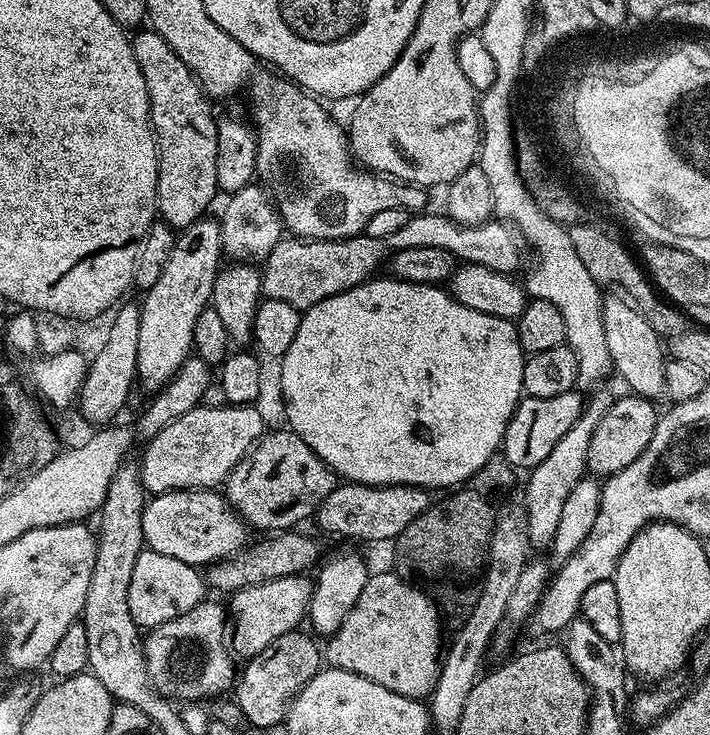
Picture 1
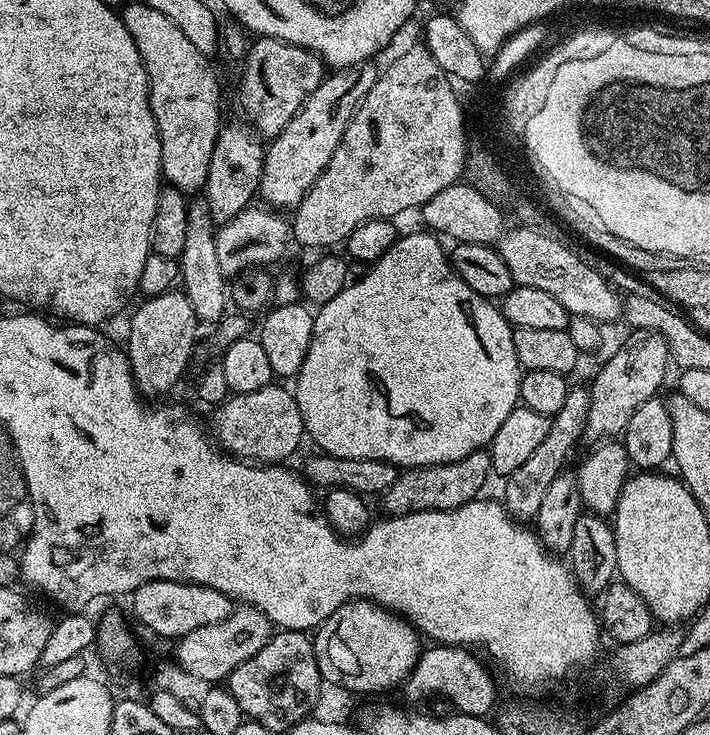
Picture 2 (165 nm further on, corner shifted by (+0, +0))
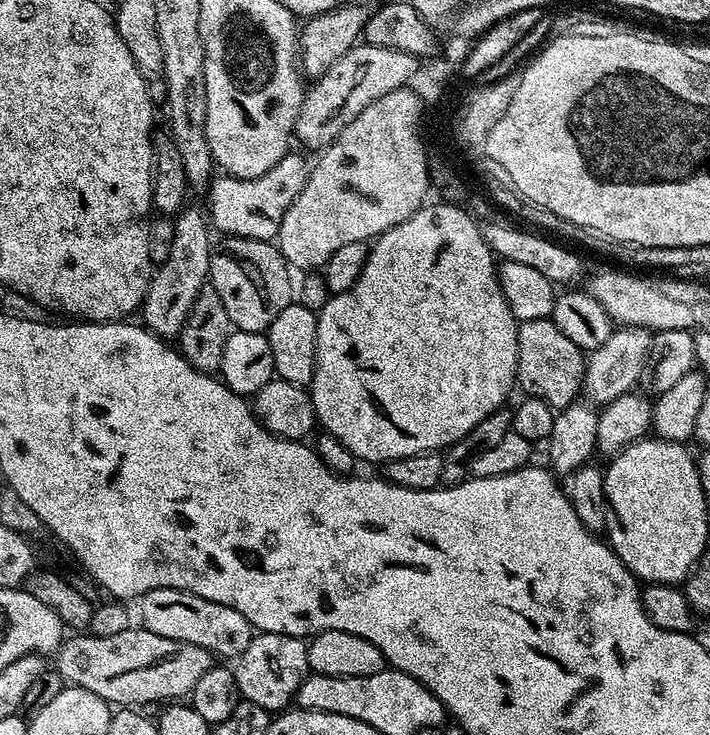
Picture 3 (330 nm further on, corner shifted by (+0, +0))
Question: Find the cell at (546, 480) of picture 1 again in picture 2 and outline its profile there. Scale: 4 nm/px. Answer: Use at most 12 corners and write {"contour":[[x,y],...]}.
{"contour":[[641,328],[590,383],[585,441],[619,437],[670,369]]}

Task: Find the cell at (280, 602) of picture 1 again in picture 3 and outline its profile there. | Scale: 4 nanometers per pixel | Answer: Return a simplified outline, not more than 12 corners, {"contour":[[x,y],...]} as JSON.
{"contour":[[143,626],[69,635],[54,668],[109,706],[187,697],[202,646]]}

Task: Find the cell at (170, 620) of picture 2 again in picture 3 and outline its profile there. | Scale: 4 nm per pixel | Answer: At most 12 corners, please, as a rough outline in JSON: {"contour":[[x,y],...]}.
{"contour":[[159,588],[139,597],[146,630],[239,658],[251,622],[222,602]]}

